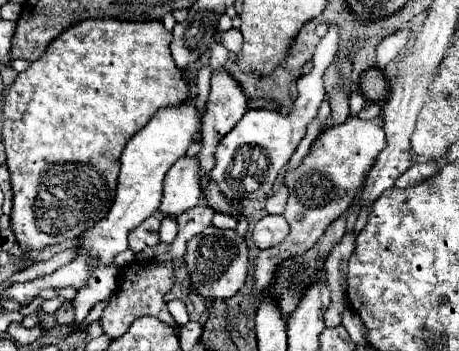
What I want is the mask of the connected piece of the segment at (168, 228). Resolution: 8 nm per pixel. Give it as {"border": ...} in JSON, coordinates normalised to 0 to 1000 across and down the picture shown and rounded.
{"border":[[[355,615],[346,667],[351,667],[351,689],[359,689],[359,695],[373,695],[373,689],[381,684],[381,672],[386,672],[386,632],[381,632],[381,621]]]}

